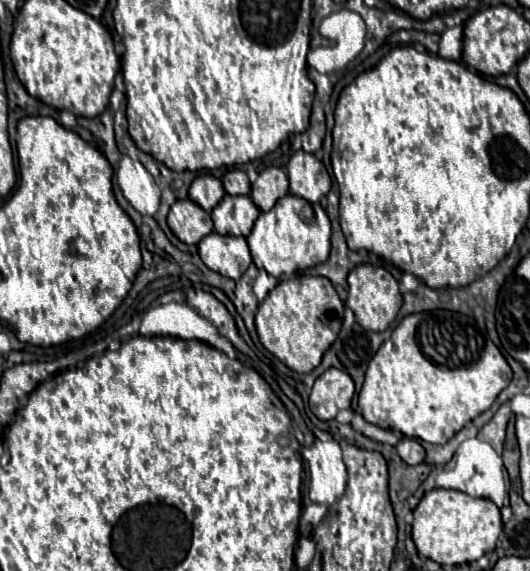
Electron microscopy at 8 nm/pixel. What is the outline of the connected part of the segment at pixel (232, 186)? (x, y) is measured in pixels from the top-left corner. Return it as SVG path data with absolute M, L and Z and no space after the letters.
M240 169L228 171L222 177L222 183L224 183L224 189L226 189L228 195L248 195L250 193L248 175L244 171L240 171Z

